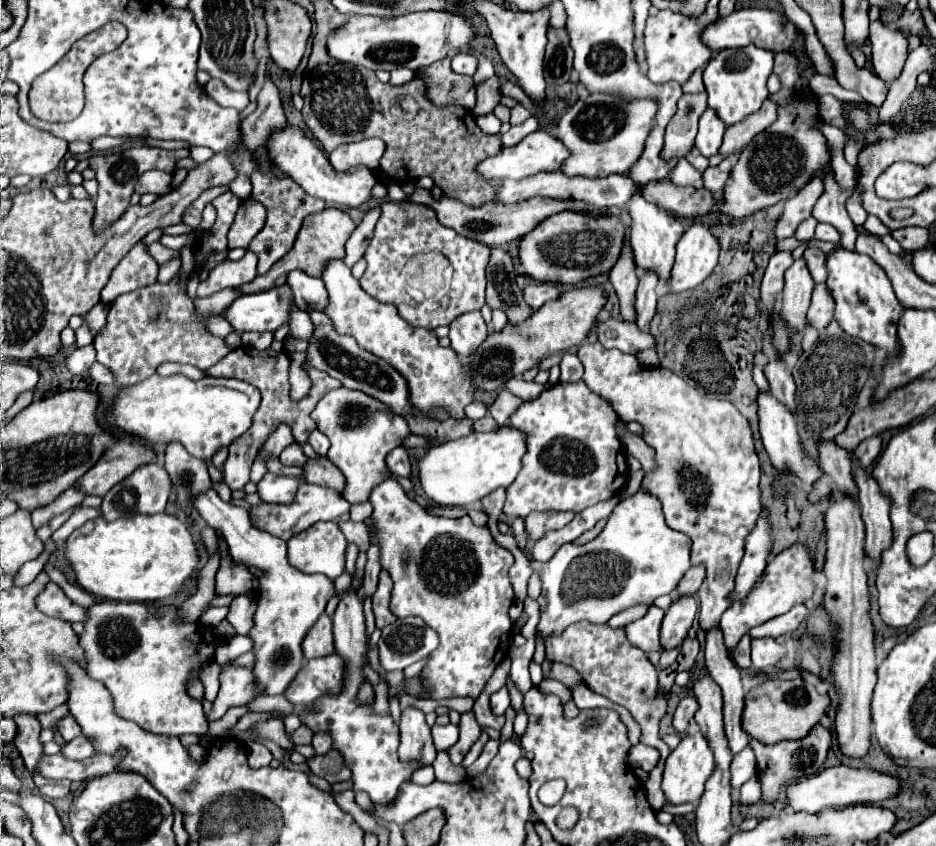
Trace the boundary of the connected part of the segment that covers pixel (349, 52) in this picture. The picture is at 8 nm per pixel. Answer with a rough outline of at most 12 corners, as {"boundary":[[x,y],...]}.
{"boundary":[[461,13],[351,15],[327,37],[341,63],[431,65],[467,47]]}

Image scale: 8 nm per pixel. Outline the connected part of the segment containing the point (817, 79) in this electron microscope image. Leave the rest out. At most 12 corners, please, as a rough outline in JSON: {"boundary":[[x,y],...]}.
{"boundary":[[815,73],[810,89],[847,103],[867,105],[856,92],[843,89],[834,77]]}

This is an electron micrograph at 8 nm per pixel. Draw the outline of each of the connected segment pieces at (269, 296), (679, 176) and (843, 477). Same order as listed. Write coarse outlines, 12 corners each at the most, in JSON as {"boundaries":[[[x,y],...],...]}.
{"boundaries":[[[289,285],[237,297],[223,317],[237,333],[289,321]],[[679,159],[671,183],[703,187],[703,177],[685,159]],[[835,439],[819,441],[823,471],[837,491],[855,495],[849,455]]]}

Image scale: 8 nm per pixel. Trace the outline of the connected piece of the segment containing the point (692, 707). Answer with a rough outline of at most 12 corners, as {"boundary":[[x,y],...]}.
{"boundary":[[683,697],[673,725],[679,733],[685,733],[699,703],[695,697]]}

